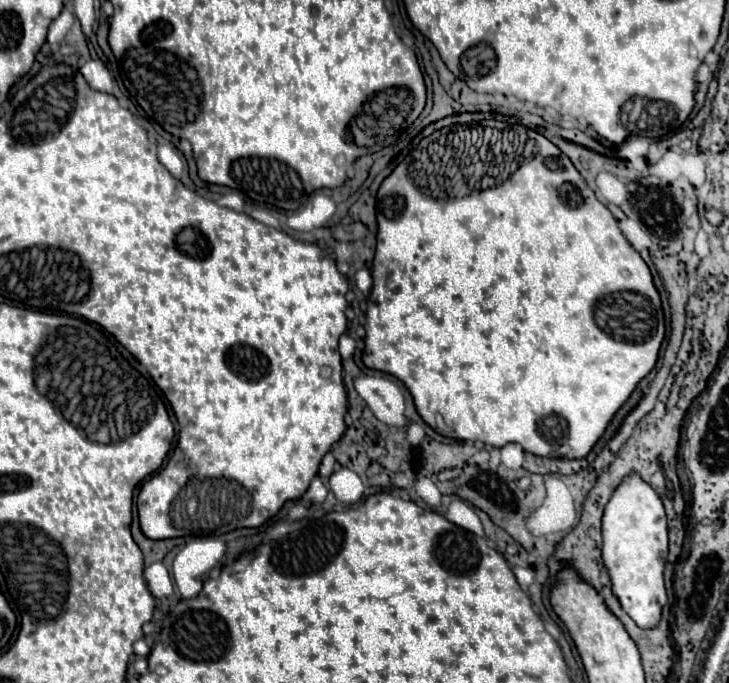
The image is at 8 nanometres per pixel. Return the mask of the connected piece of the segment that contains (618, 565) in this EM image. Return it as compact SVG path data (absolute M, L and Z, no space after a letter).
M631 472L613 492L603 514L603 562L609 570L613 592L619 598L623 610L637 622L641 628L653 628L661 620L661 608L667 602L663 568L667 558L667 516L663 502L655 488L647 484L637 472Z

